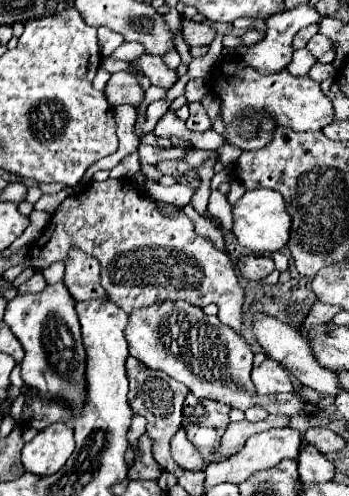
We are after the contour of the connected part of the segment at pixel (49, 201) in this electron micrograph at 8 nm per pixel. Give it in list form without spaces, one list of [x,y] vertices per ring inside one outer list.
[[[62,189],[62,191],[56,193],[56,195],[42,195],[42,199],[34,205],[34,209],[36,209],[36,211],[46,211],[48,215],[52,215],[52,213],[54,213],[52,207],[58,207],[64,199],[66,199],[66,189]]]

